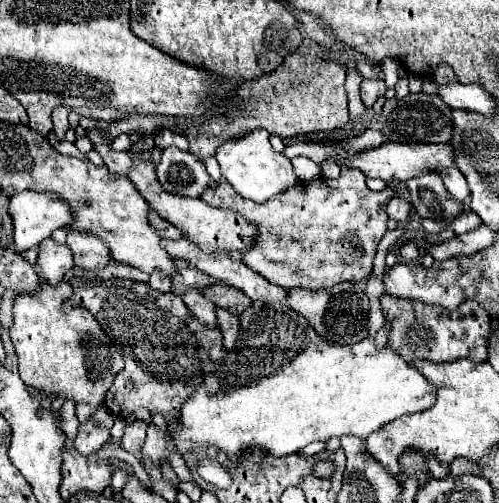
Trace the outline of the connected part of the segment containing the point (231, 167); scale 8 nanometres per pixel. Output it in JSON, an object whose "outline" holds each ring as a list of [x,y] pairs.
{"outline":[[[256,129],[236,141],[228,141],[216,151],[216,159],[220,163],[222,175],[228,179],[228,183],[234,187],[238,195],[244,199],[256,201],[256,203],[266,203],[274,199],[278,193],[284,193],[292,189],[298,183],[298,177],[294,175],[292,163],[282,155],[276,153],[268,141],[268,131],[266,129]]]}

